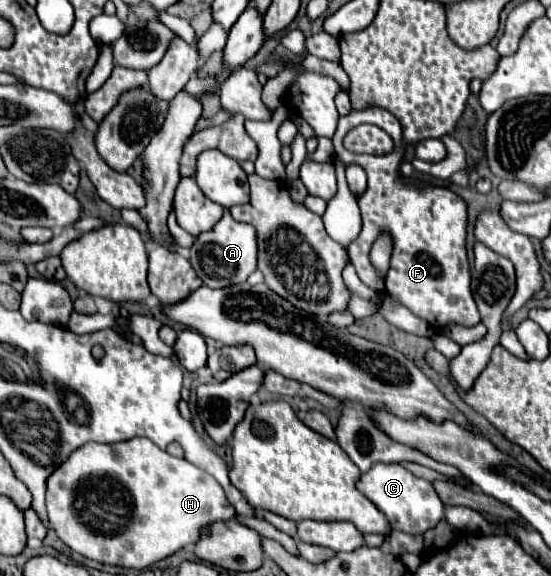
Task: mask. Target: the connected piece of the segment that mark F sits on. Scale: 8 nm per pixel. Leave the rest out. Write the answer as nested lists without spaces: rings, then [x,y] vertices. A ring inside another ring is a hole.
[[[363,109],[351,111],[349,115],[339,119],[337,131],[333,135],[335,155],[345,163],[357,163],[367,173],[367,189],[359,195],[357,203],[361,209],[363,229],[361,235],[353,241],[355,247],[371,247],[377,239],[379,231],[387,231],[393,237],[393,255],[391,267],[385,275],[385,291],[389,297],[407,307],[413,315],[423,317],[433,329],[443,329],[449,321],[459,325],[477,325],[481,321],[477,305],[471,295],[471,273],[465,251],[465,235],[467,235],[467,205],[465,201],[445,187],[423,187],[415,189],[401,181],[399,165],[405,155],[403,131],[397,119],[385,109]],[[359,123],[373,123],[393,135],[395,151],[387,155],[359,155],[351,153],[343,147],[343,137],[349,129]]]

